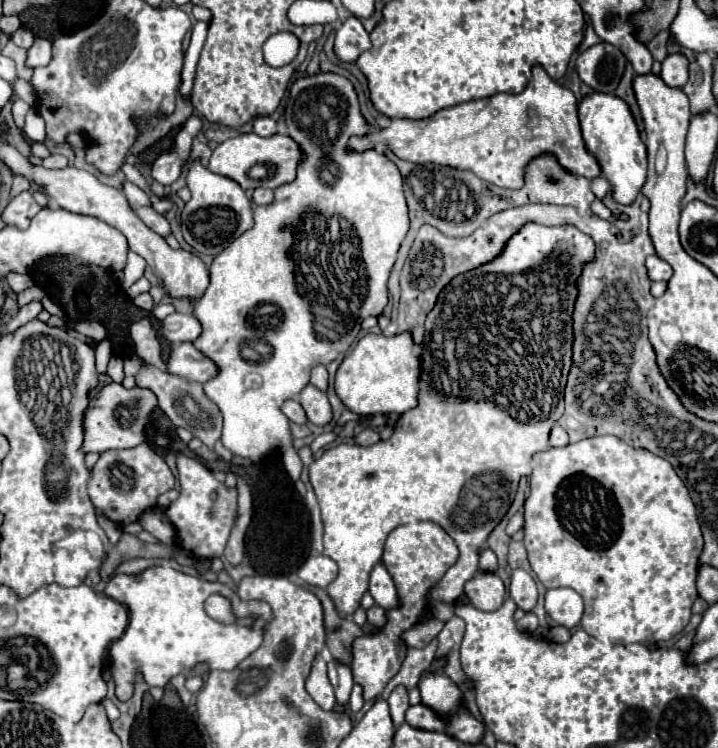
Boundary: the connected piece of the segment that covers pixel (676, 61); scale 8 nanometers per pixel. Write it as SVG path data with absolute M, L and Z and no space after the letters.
M681 54L667 56L663 66L661 66L661 80L667 86L683 88L687 82L687 58Z

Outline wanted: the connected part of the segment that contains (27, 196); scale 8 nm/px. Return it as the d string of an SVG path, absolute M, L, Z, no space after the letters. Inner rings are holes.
M25 190L25 192L17 194L17 196L9 202L9 206L7 206L5 212L3 212L3 220L5 220L5 224L17 226L17 228L27 228L29 222L31 222L31 218L33 218L39 210L43 210L43 206L39 206L39 204L33 200L31 192Z

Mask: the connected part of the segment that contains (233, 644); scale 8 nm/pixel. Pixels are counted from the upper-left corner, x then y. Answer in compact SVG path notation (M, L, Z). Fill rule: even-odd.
M153 566L141 576L119 574L107 584L105 594L129 610L129 626L125 628L125 634L109 648L113 664L111 676L115 680L119 700L131 698L137 670L143 672L149 686L165 686L173 676L183 670L191 670L197 662L207 662L209 668L215 670L233 670L261 646L263 624L267 624L271 616L271 608L265 602L243 602L233 590L219 582L203 582L201 578L163 566ZM211 594L225 596L231 602L237 620L249 614L255 616L255 626L247 628L241 624L221 624L209 618L203 604Z

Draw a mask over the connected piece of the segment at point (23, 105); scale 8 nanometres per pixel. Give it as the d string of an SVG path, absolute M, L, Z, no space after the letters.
M17 98L15 104L13 104L13 118L15 118L15 124L17 124L19 130L21 130L23 124L25 124L25 114L29 112L29 108L31 108L31 106L29 106L25 100L21 100L21 98Z

